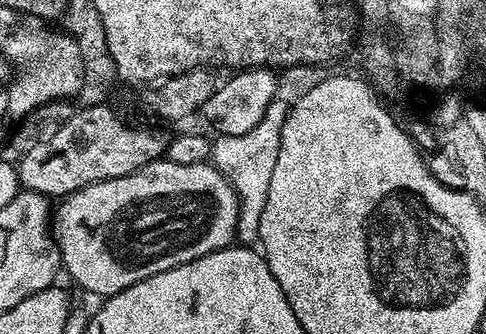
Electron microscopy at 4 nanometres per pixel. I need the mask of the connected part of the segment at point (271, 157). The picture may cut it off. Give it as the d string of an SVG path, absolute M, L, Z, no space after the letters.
M276 99L270 103L262 119L243 135L218 136L211 145L211 164L223 174L237 192L239 219L237 220L236 240L241 243L253 243L259 235L259 219L263 216L263 207L267 203L267 187L271 187L269 171L275 167L279 155L279 143L283 123L287 119L291 105L287 100Z

